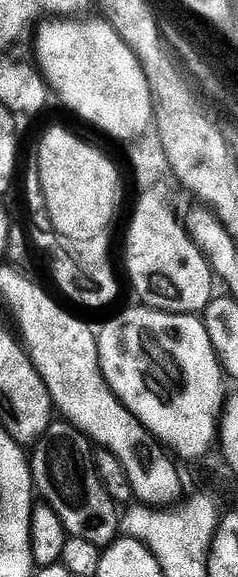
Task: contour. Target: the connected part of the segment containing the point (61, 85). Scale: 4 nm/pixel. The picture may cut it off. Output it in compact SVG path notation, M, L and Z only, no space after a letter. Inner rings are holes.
M101 17L98 18L92 19L91 22L78 22L82 20L43 21L36 32L36 61L38 69L42 71L42 75L46 79L49 89L53 91L56 98L59 98L68 109L75 110L84 121L91 122L96 129L103 130L104 133L111 134L112 137L119 138L122 142L130 142L133 138L142 138L146 133L151 133L154 124L154 101L150 95L148 80L144 76L142 65L138 62L137 56L130 51L128 44L124 44L122 37L114 31L114 27L109 22L103 20Z

